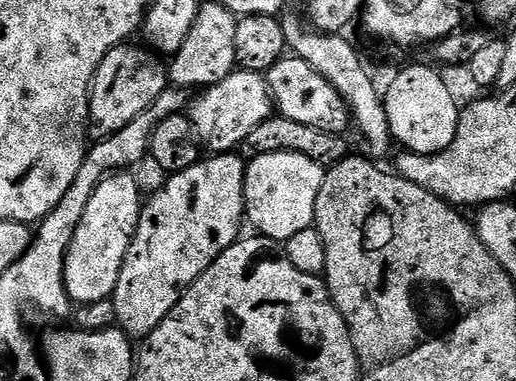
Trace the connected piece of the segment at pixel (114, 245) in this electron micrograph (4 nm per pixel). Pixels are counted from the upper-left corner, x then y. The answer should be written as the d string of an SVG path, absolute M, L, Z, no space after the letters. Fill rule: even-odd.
M115 173L108 176L88 201L88 209L84 209L84 217L80 217L80 225L76 225L76 237L72 237L72 245L68 245L66 264L64 265L64 285L70 294L71 304L104 303L113 296L116 285L120 281L120 271L126 260L126 254L134 234L138 228L138 218L142 216L144 195L138 192L138 183L130 173Z

